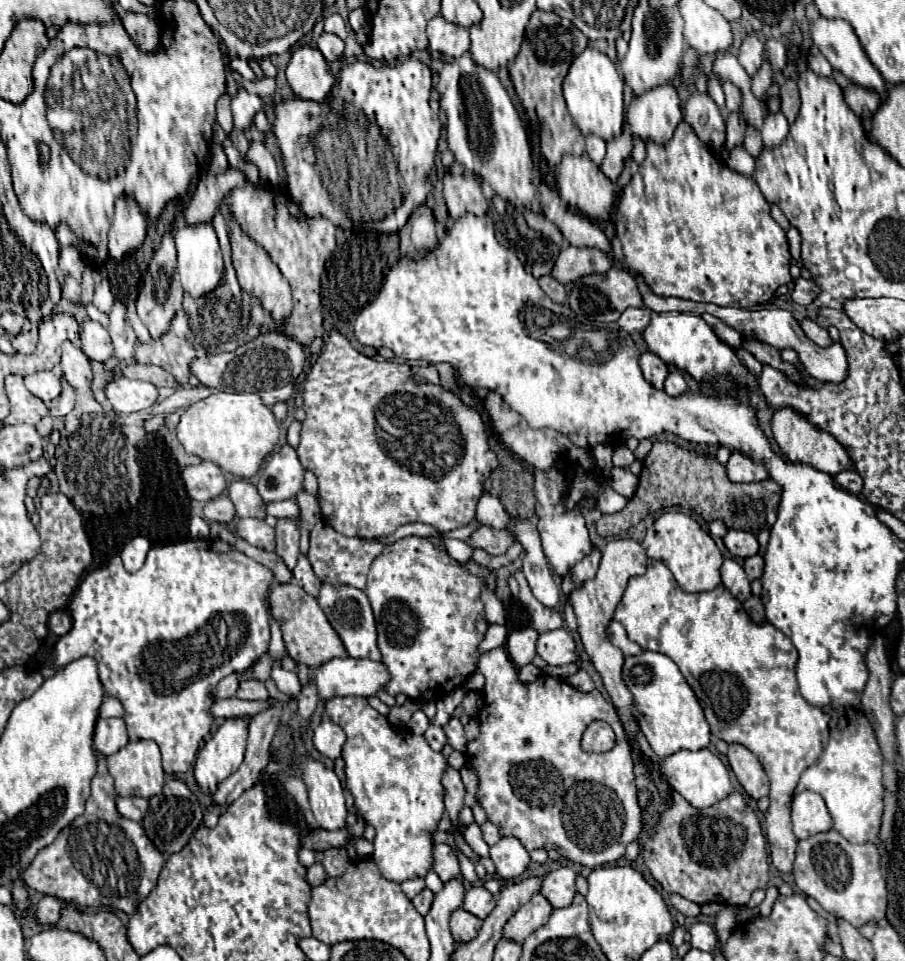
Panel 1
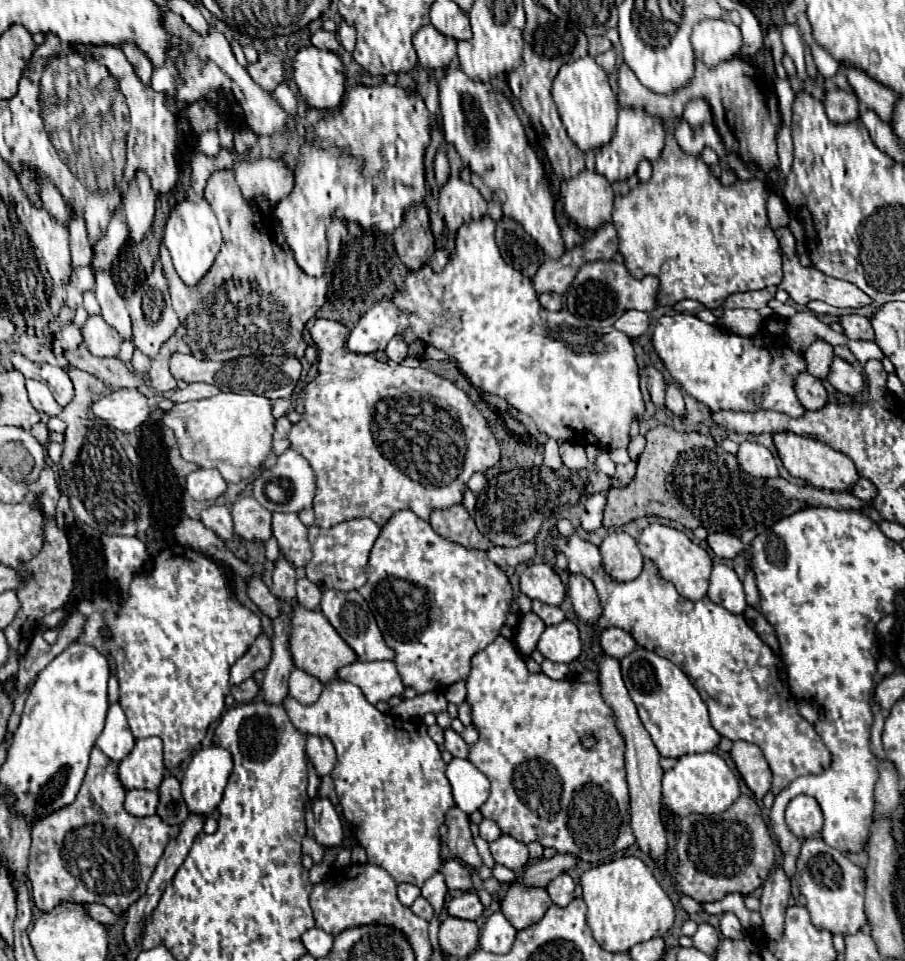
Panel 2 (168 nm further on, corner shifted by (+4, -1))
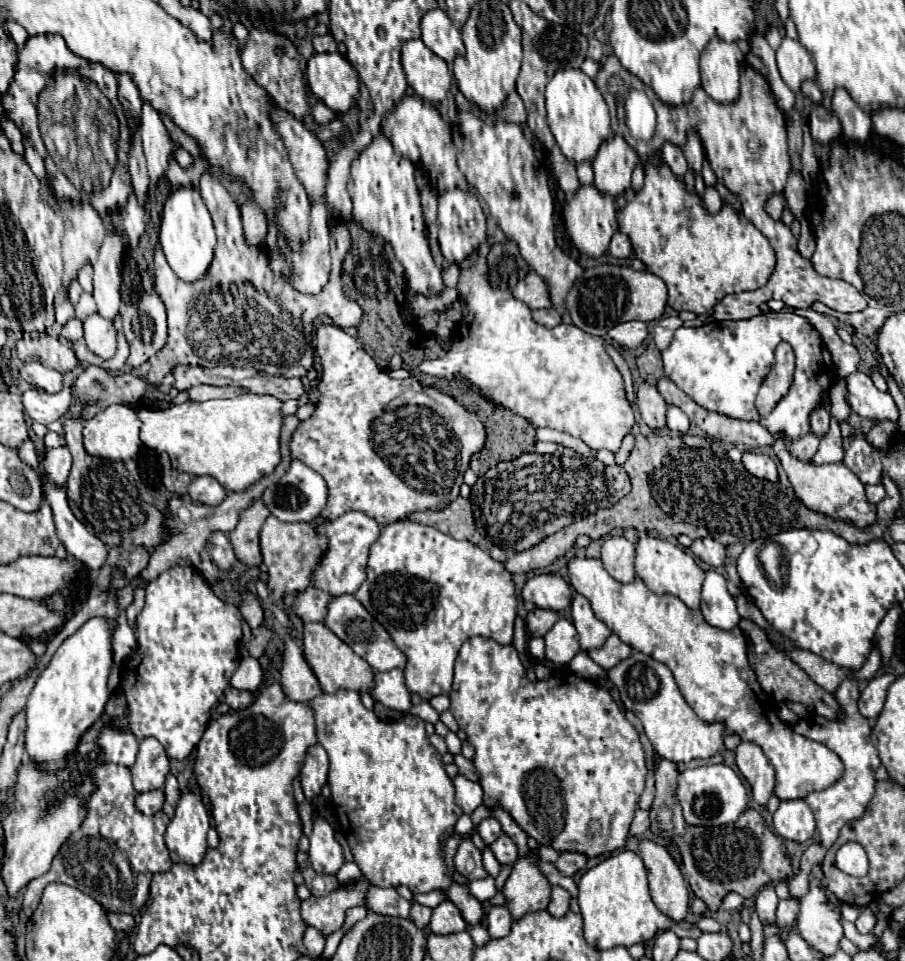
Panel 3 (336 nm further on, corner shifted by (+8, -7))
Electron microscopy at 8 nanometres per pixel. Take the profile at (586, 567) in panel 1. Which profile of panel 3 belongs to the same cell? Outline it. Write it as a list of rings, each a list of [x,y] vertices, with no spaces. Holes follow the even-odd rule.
[[[576,594],[572,600],[572,618],[574,618],[574,626],[578,630],[582,650],[600,648],[606,642],[606,638],[612,634],[606,628],[606,624],[594,616],[588,598],[584,598],[580,594]]]

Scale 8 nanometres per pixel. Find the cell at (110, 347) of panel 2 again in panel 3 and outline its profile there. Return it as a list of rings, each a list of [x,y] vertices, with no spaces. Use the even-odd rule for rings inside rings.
[[[90,314],[84,320],[84,340],[88,350],[92,350],[102,360],[108,360],[116,352],[116,330],[110,320]]]

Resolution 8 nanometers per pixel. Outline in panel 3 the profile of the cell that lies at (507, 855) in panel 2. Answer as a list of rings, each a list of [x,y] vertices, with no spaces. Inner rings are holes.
[[[502,834],[496,842],[492,842],[490,848],[492,848],[492,852],[500,864],[514,864],[518,858],[518,848],[512,842],[512,838],[506,834]]]

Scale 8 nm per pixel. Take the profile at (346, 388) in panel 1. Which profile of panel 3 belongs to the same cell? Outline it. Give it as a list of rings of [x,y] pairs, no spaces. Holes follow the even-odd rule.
[[[320,326],[314,344],[324,366],[318,384],[322,398],[314,414],[300,422],[292,436],[290,450],[292,458],[302,460],[316,470],[328,484],[328,504],[322,510],[322,516],[326,520],[336,520],[346,512],[360,510],[380,526],[386,526],[412,512],[438,510],[444,504],[450,504],[458,496],[472,454],[484,446],[484,426],[476,414],[464,410],[452,396],[422,386],[414,376],[406,380],[390,378],[376,366],[364,346],[338,326]]]

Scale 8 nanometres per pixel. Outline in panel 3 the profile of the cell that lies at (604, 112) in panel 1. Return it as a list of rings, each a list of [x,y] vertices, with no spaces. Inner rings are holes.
[[[558,70],[546,86],[548,126],[562,150],[562,154],[580,164],[592,162],[600,144],[612,136],[608,106],[596,84],[582,70]]]

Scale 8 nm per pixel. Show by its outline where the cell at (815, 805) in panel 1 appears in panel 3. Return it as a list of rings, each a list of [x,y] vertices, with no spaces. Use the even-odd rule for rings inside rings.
[[[804,800],[780,802],[778,810],[774,812],[774,830],[784,840],[794,840],[794,842],[810,840],[816,830],[810,806]]]

